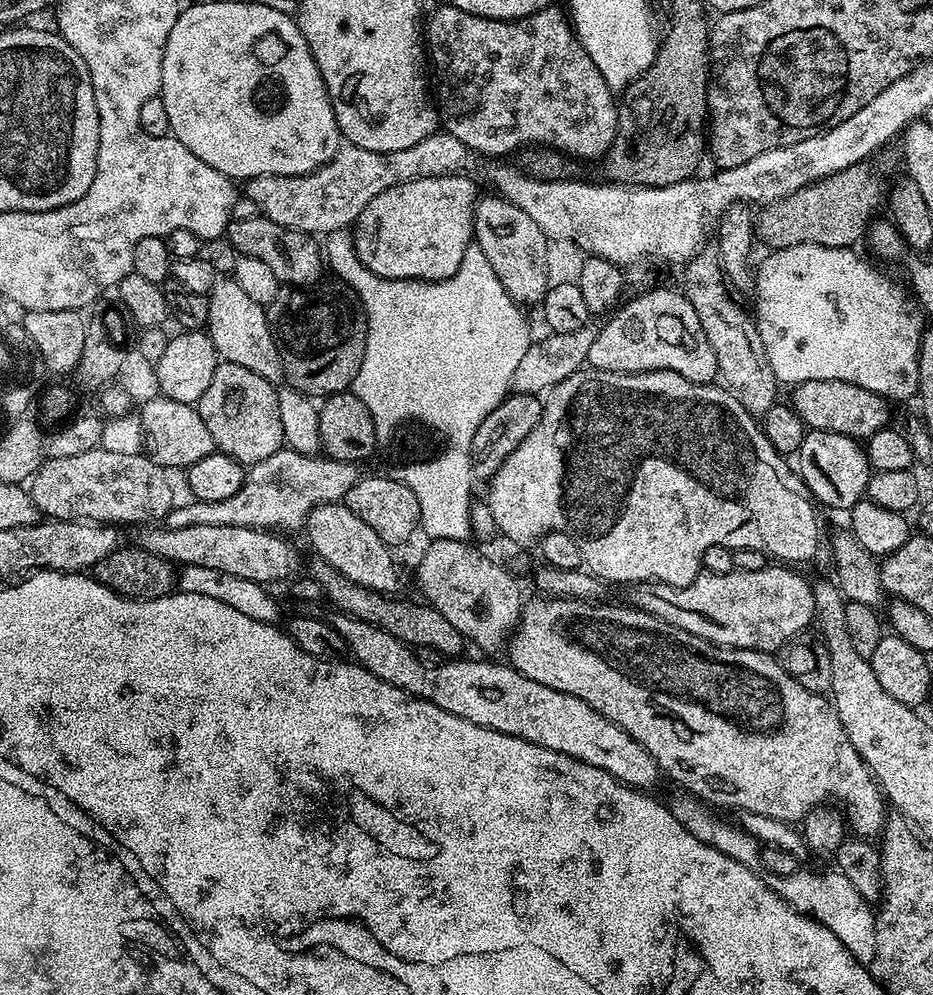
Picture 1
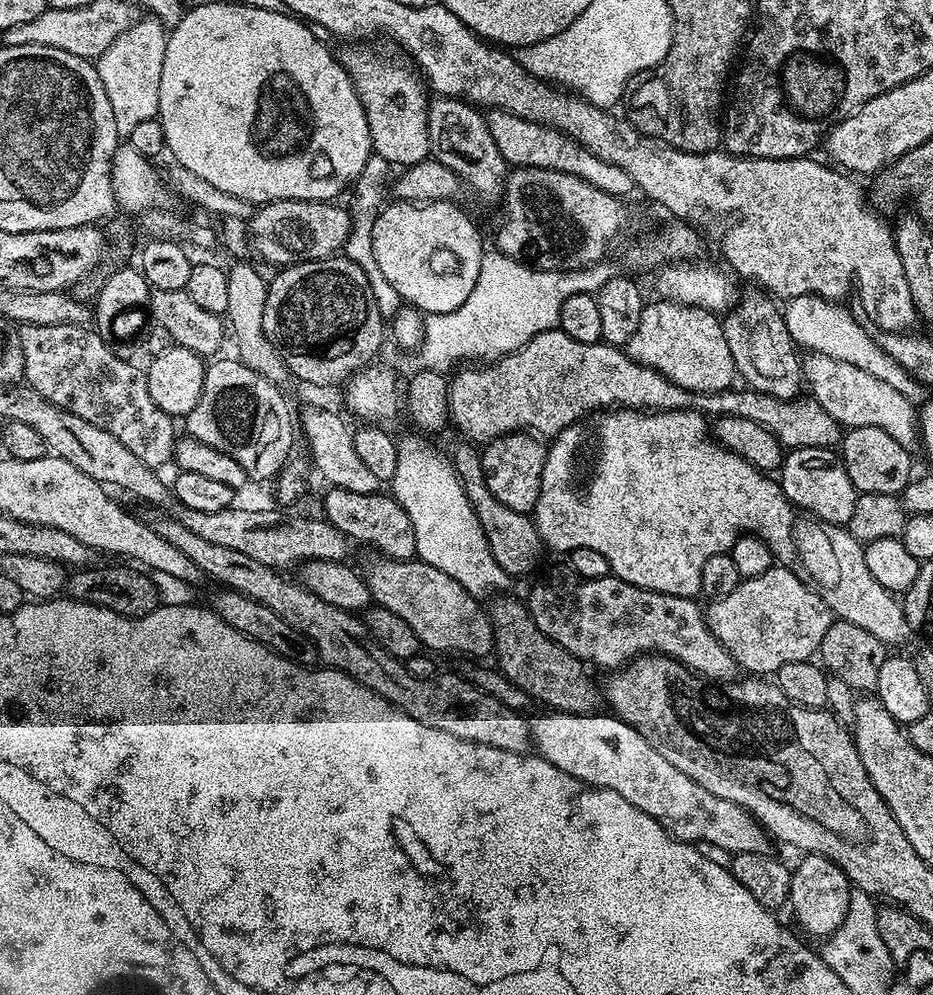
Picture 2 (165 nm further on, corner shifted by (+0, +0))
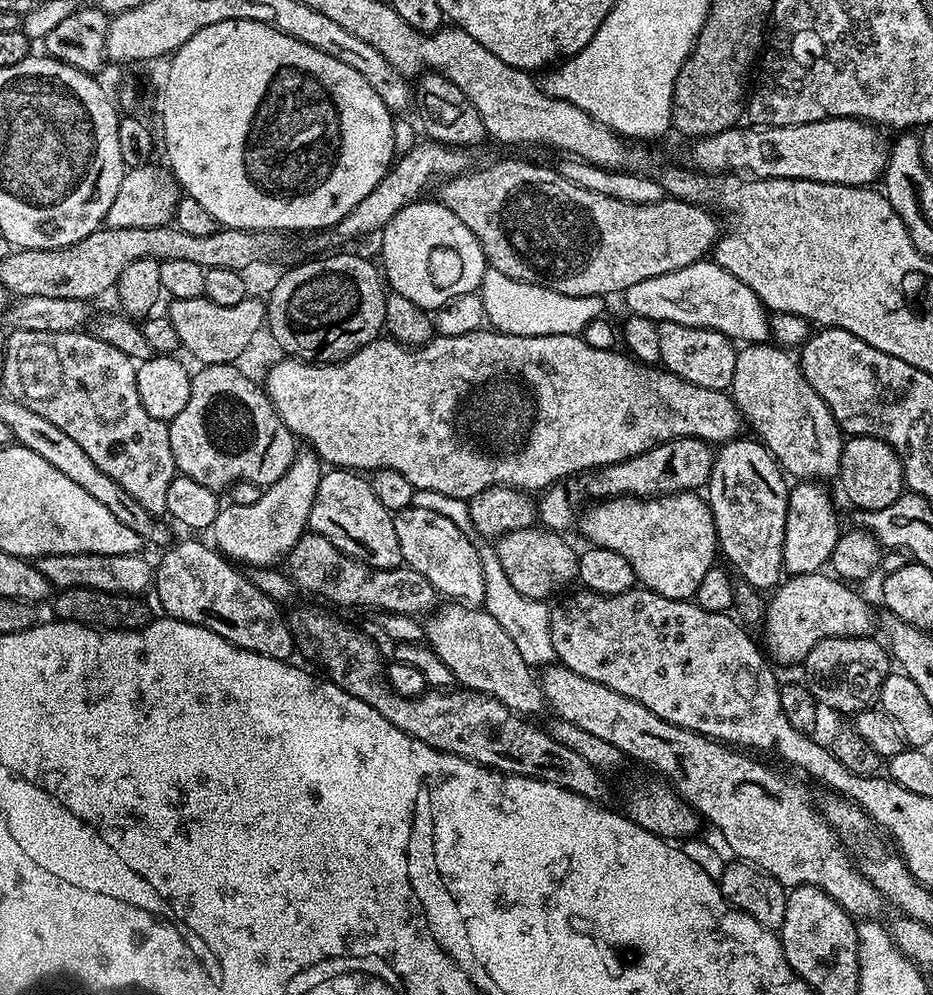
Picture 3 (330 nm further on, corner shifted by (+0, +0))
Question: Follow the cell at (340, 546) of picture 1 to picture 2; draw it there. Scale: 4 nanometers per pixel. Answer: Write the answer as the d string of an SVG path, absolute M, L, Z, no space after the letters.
M376 558L376 561L366 571L366 581L372 592L372 600L386 610L393 611L398 617L414 630L414 634L420 640L425 649L436 652L461 652L464 656L484 656L493 651L492 621L489 613L480 609L481 601L471 596L462 585L454 582L450 574L442 574L434 566L430 566L425 560L413 558L410 560L389 560Z

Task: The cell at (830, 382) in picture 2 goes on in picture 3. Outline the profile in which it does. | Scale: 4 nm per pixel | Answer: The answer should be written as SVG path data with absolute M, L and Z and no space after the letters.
M712 258L682 266L682 270L670 274L658 274L658 278L646 278L646 282L630 286L622 297L631 315L645 316L665 324L709 328L744 346L765 343L772 334L770 313L758 294L754 294L746 282L718 266Z

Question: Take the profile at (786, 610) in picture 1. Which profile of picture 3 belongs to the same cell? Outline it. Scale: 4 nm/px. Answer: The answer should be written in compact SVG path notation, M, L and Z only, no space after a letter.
M818 571L802 576L788 576L767 597L762 617L762 644L767 655L777 665L799 665L806 654L810 654L810 650L814 650L814 646L826 638L873 635L871 606L852 589L855 587L851 583L832 574L824 575L823 571Z

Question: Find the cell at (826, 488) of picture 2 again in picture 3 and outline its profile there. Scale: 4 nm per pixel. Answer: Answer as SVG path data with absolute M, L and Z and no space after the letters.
M796 482L791 485L784 539L784 571L788 576L802 576L821 571L832 559L842 525L836 517L832 496L824 488L827 487L820 482Z

